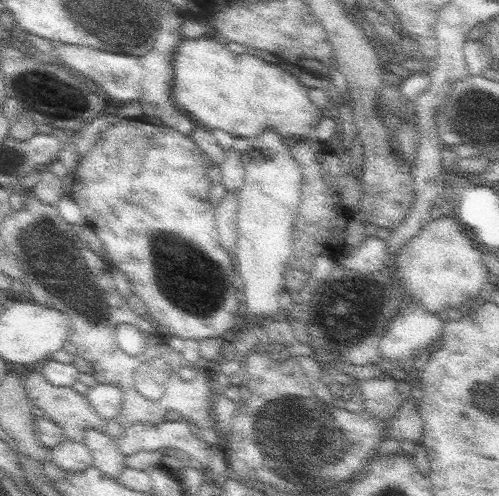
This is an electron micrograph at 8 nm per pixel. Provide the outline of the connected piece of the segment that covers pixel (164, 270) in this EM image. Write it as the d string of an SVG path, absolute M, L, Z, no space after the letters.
M122 118L102 132L96 144L86 150L86 156L78 158L78 166L72 182L70 198L82 212L86 226L94 230L102 242L102 250L108 254L110 266L122 270L132 286L134 304L146 310L146 316L168 330L170 336L182 340L220 338L226 330L240 326L242 298L232 284L234 262L218 242L214 208L208 194L212 180L208 180L210 158L198 148L198 144L162 124L152 126L136 118Z

